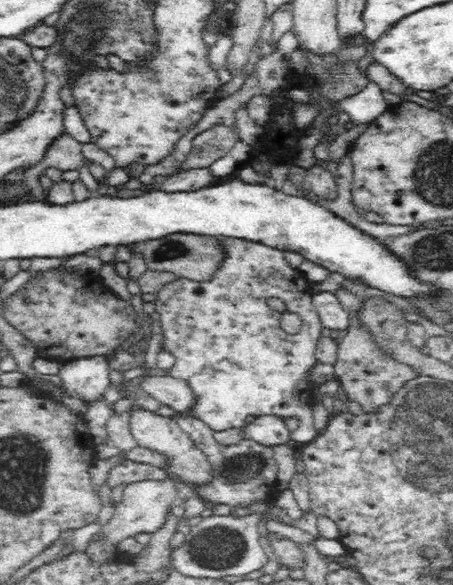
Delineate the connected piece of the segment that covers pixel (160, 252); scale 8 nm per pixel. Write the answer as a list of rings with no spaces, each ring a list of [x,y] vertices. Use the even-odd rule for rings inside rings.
[[[172,234],[168,237],[147,241],[138,246],[143,255],[147,270],[152,272],[169,272],[176,278],[187,278],[202,282],[210,280],[223,259],[221,248],[218,246],[218,238],[206,239],[204,236],[194,234]]]

